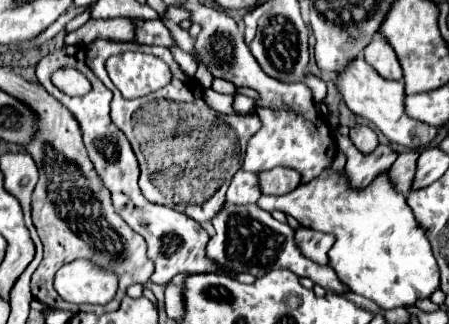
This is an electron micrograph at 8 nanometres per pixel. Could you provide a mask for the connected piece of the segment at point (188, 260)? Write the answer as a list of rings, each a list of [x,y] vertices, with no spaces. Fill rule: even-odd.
[[[76,47],[76,51],[72,51],[72,55],[64,49],[64,51],[56,51],[46,55],[38,67],[36,67],[36,77],[40,81],[40,85],[54,95],[64,107],[68,107],[72,111],[72,115],[78,119],[82,133],[84,133],[84,145],[88,149],[88,155],[100,175],[100,179],[104,181],[104,185],[110,189],[112,193],[112,201],[116,207],[116,213],[126,219],[126,223],[138,231],[146,243],[148,243],[148,257],[154,261],[156,271],[152,273],[150,281],[158,283],[158,285],[168,285],[170,279],[178,273],[190,271],[190,273],[210,273],[212,271],[212,261],[206,257],[206,243],[208,243],[208,233],[200,227],[200,223],[196,223],[192,217],[164,207],[164,205],[156,205],[150,203],[140,187],[138,187],[138,177],[140,177],[140,167],[136,161],[136,155],[126,139],[126,135],[110,121],[110,101],[112,101],[112,91],[100,81],[96,79],[96,75],[92,73],[92,69],[86,65],[86,57],[84,57],[84,49]],[[64,67],[72,67],[78,69],[80,73],[86,75],[86,79],[92,83],[92,91],[84,97],[68,97],[64,95],[60,89],[56,89],[50,81],[50,75],[56,69],[64,69]]]

